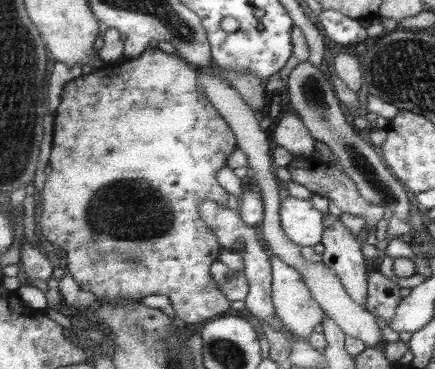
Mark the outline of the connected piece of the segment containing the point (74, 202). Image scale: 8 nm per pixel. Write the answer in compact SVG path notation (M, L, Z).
M149 49L145 55L141 55L135 61L117 65L107 63L99 71L91 71L89 75L83 75L75 81L71 81L65 87L63 103L59 107L59 115L55 117L53 125L53 149L49 157L51 175L47 177L45 189L43 189L43 215L41 215L41 231L43 239L53 243L53 247L61 249L67 255L67 269L75 277L75 281L81 285L81 289L95 293L103 303L115 301L115 299L137 299L143 301L151 295L167 295L173 301L173 307L177 309L177 319L183 323L201 323L217 317L219 313L229 311L231 299L223 293L219 283L215 281L211 267L221 259L223 255L223 243L219 243L219 235L209 227L207 221L201 219L199 203L205 199L215 199L219 203L229 201L229 191L221 187L217 181L217 173L227 165L229 155L239 147L239 139L235 131L231 129L231 123L219 113L219 109L211 103L207 93L201 93L197 89L199 71L189 65L185 59L177 57L175 53L169 55L161 49Z

